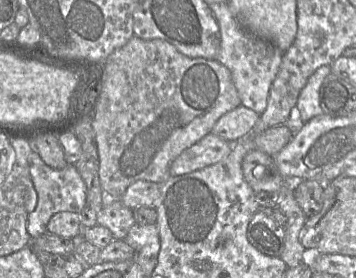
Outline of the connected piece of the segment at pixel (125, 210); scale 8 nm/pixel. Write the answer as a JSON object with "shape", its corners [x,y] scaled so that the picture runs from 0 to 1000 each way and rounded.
{"shape":[[[337,716],[298,727],[272,773],[272,809],[303,820],[320,860],[348,860],[376,806],[374,755]]]}

